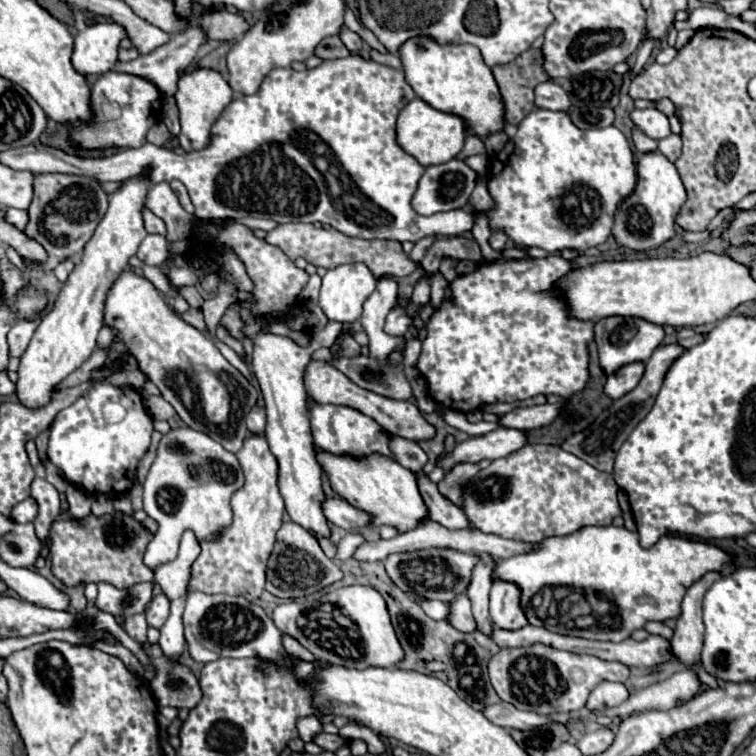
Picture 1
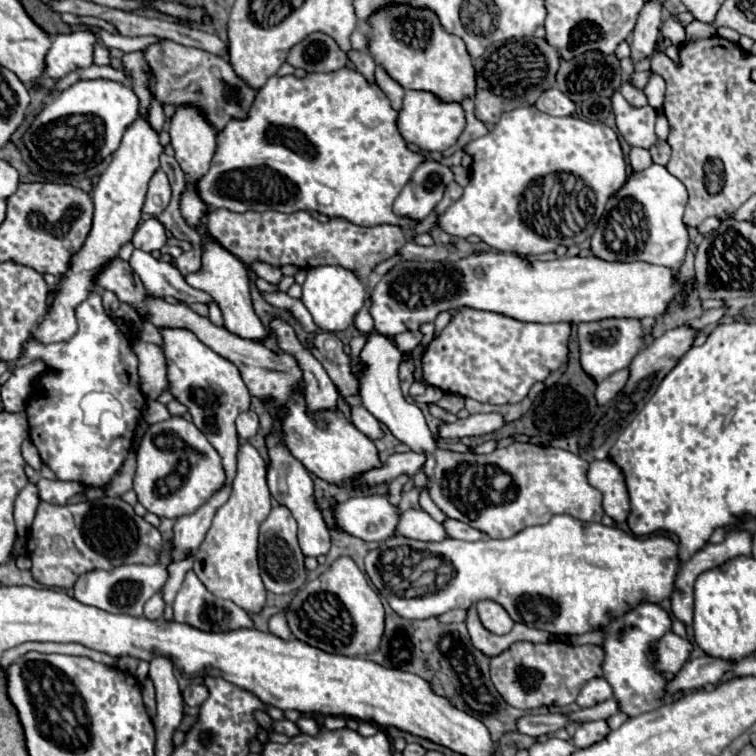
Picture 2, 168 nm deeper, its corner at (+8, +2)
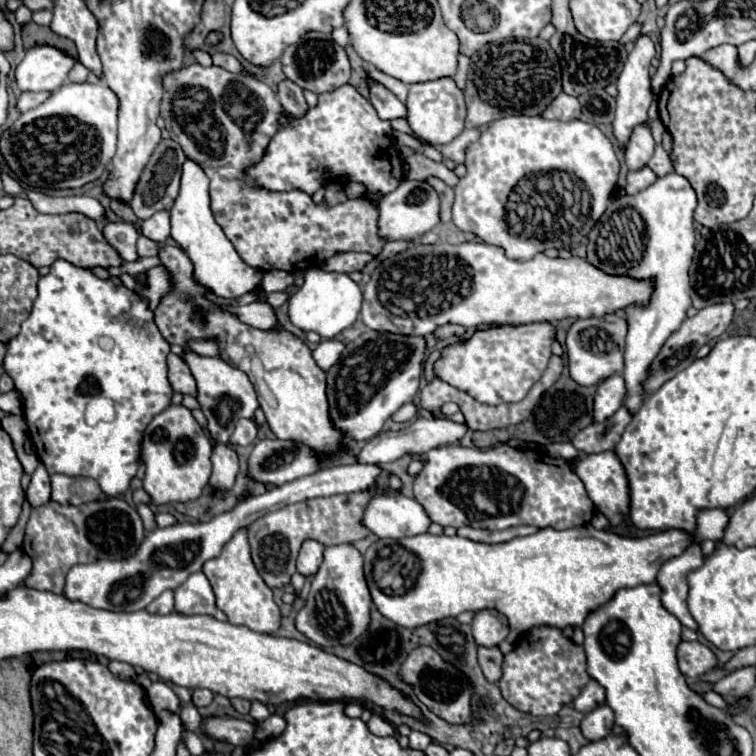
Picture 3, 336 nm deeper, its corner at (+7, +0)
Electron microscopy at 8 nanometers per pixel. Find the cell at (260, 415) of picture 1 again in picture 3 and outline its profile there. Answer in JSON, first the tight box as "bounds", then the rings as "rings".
{"bounds":[230,418,258,446],"rings":[[[240,418],[236,422],[236,430],[234,434],[230,436],[230,442],[234,446],[248,446],[256,440],[256,434],[258,434],[258,428],[256,428],[256,422],[254,420],[246,420],[246,418]]]}

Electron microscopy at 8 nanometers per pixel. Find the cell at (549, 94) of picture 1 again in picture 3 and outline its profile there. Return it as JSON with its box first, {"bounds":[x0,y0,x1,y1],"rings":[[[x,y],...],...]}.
{"bounds":[542,92,580,122],"rings":[[[562,92],[548,104],[548,108],[544,110],[542,116],[548,120],[564,120],[564,122],[576,120],[576,118],[580,118],[580,102],[578,102],[578,98]]]}

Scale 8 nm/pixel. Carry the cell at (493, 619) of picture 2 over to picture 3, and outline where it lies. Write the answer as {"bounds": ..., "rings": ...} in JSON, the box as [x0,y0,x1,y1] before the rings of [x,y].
{"bounds":[472,610,508,646],"rings":[[[480,610],[474,614],[472,634],[478,646],[496,646],[508,636],[508,618],[498,610]]]}

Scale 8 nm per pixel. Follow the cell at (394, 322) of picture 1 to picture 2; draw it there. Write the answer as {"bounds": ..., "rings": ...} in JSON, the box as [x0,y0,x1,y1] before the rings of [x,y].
{"bounds":[369,252,681,336],"rings":[[[475,252],[465,258],[431,262],[431,260],[399,260],[371,290],[369,314],[373,326],[383,336],[399,332],[417,332],[421,324],[433,322],[437,314],[459,308],[497,312],[523,322],[591,322],[605,318],[645,318],[661,316],[671,302],[677,300],[681,284],[669,268],[647,262],[605,262],[597,256],[563,256],[555,260],[525,260],[505,252]]]}

